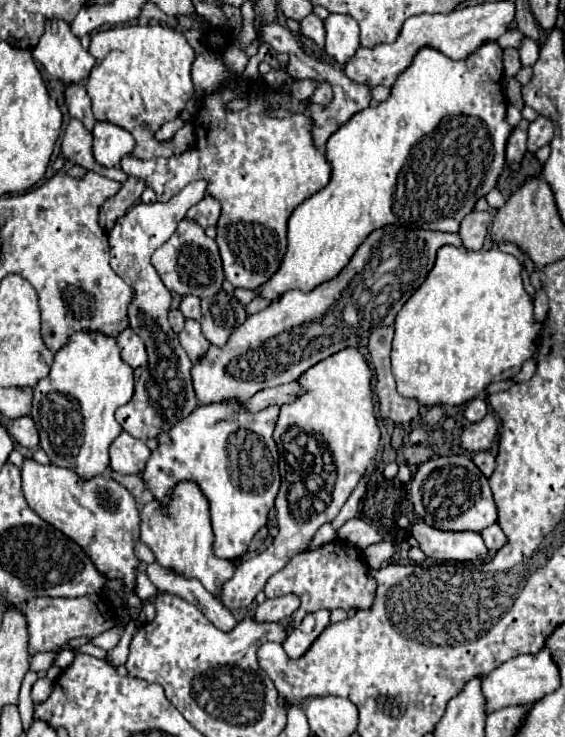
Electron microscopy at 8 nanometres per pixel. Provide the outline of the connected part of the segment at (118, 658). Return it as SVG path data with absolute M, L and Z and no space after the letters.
M130 621L130 623L126 625L126 631L124 631L120 643L118 643L114 649L110 649L108 655L106 655L106 661L108 661L108 663L112 663L114 667L126 663L126 657L128 657L128 645L130 645L130 639L132 639L132 635L136 633L136 629L138 629L138 627L136 627L136 621Z

